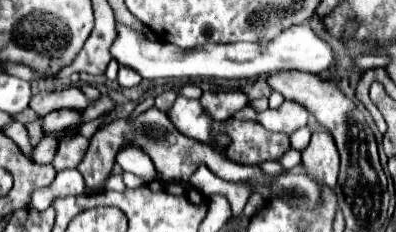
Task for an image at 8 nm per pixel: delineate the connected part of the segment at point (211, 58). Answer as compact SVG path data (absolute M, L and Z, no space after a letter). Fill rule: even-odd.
M117 22L117 38L111 46L111 56L127 68L133 68L145 80L157 78L253 78L259 74L269 74L277 70L305 70L305 72L325 72L339 60L333 46L319 38L307 24L291 26L273 40L263 42L237 42L237 44L203 44L191 50L183 50L169 42L147 40L141 32Z

